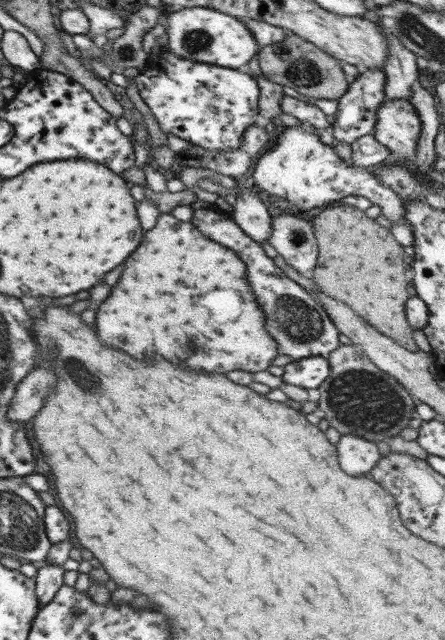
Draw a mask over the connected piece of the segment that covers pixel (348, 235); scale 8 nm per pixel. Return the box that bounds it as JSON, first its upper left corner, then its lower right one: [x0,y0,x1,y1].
[310,205,420,352]

